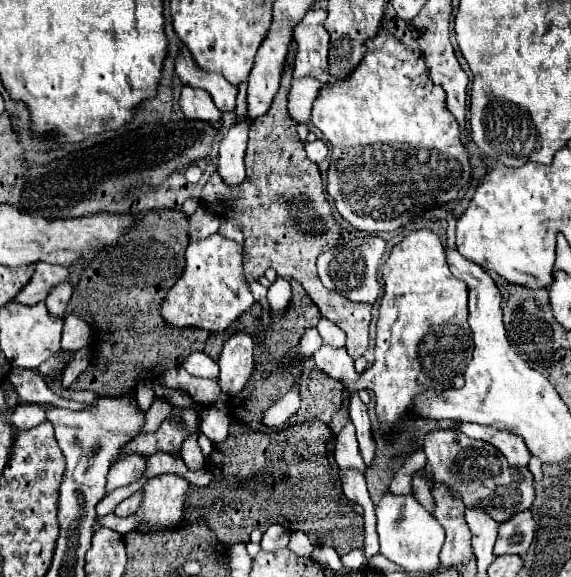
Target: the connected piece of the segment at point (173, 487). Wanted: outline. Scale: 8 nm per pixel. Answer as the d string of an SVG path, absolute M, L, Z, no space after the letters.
M161 475L161 477L153 477L147 481L147 485L143 487L143 503L139 507L139 511L131 517L125 517L125 519L119 519L117 515L109 513L105 517L97 517L97 523L103 525L103 527L109 527L121 535L129 533L129 531L135 531L139 527L139 523L149 523L149 525L159 525L159 527L175 527L181 517L183 517L183 505L185 505L185 491L187 491L189 483L179 477L179 475Z

